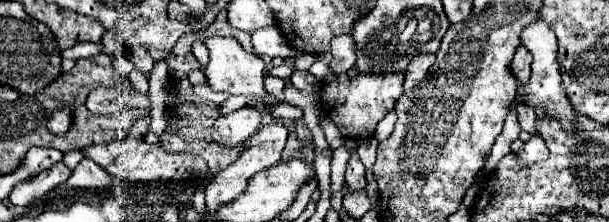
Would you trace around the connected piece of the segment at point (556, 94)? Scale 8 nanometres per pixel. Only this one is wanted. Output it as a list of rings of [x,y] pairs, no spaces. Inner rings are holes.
[[[537,19],[531,25],[527,25],[525,29],[531,29],[531,55],[533,55],[533,63],[531,63],[531,79],[517,87],[517,95],[525,101],[525,103],[537,103],[545,109],[545,113],[553,119],[559,119],[563,129],[567,133],[575,131],[575,111],[573,105],[569,103],[563,87],[561,87],[561,73],[559,73],[559,65],[557,65],[557,39],[555,33],[551,31],[551,27],[543,21]]]

